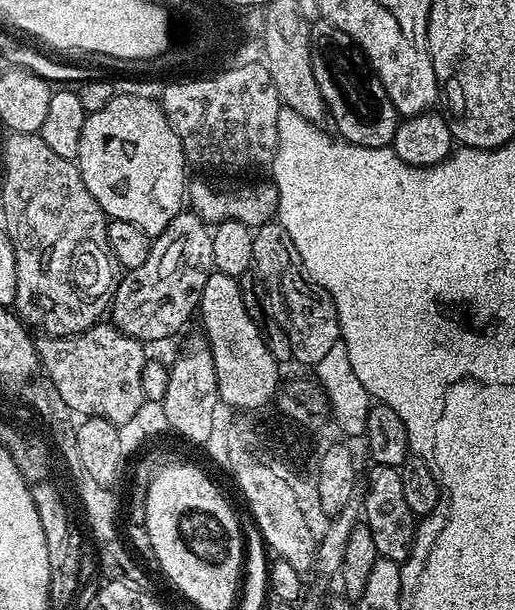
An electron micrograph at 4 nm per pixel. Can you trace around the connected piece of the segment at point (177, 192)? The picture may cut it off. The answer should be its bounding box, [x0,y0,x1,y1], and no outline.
[76,92,188,238]

